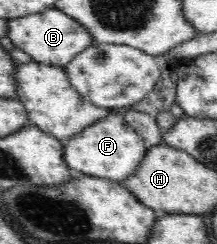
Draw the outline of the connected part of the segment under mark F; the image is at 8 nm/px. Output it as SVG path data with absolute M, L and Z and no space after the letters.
M121 111L113 117L106 118L105 122L99 123L96 127L90 127L81 138L72 139L64 144L66 161L76 173L113 182L124 182L134 177L152 149L144 137L130 127Z

